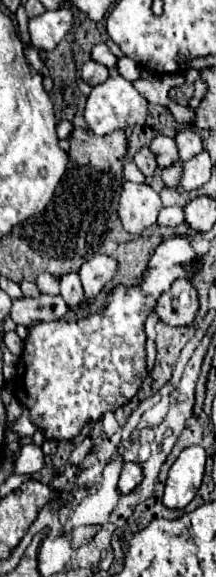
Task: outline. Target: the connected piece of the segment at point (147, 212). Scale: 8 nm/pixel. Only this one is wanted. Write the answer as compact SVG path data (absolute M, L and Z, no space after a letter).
M124 182L118 202L118 216L130 234L138 234L144 228L156 224L162 208L160 196L148 184Z

